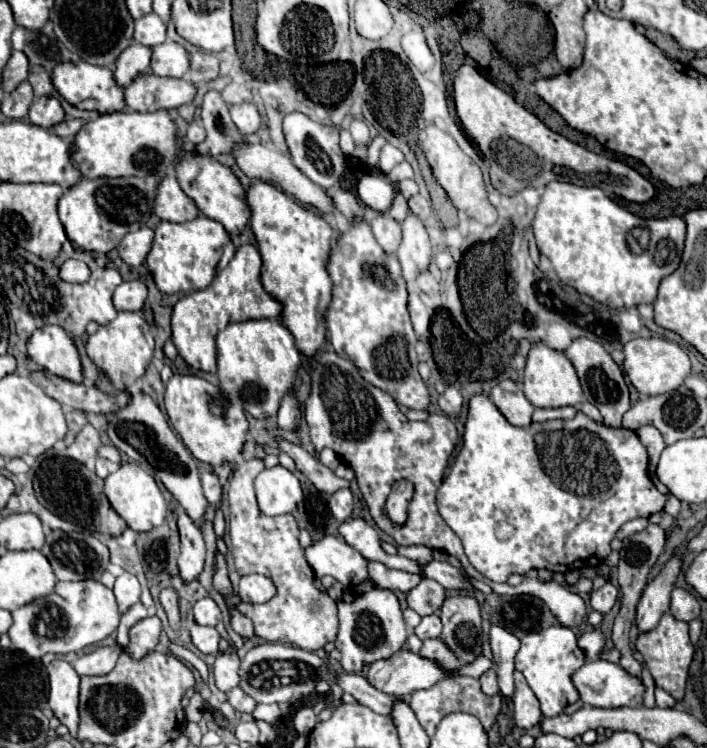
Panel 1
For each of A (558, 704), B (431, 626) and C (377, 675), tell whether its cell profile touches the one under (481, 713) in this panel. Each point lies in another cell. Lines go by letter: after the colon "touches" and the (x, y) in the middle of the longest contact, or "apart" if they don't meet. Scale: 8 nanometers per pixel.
A: apart
B: apart
C: touches (432, 685)

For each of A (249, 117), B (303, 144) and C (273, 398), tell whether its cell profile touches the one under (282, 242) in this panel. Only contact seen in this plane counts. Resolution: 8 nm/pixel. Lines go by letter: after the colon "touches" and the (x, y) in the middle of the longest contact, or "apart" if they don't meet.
A: apart
B: apart
C: touches (291, 335)

